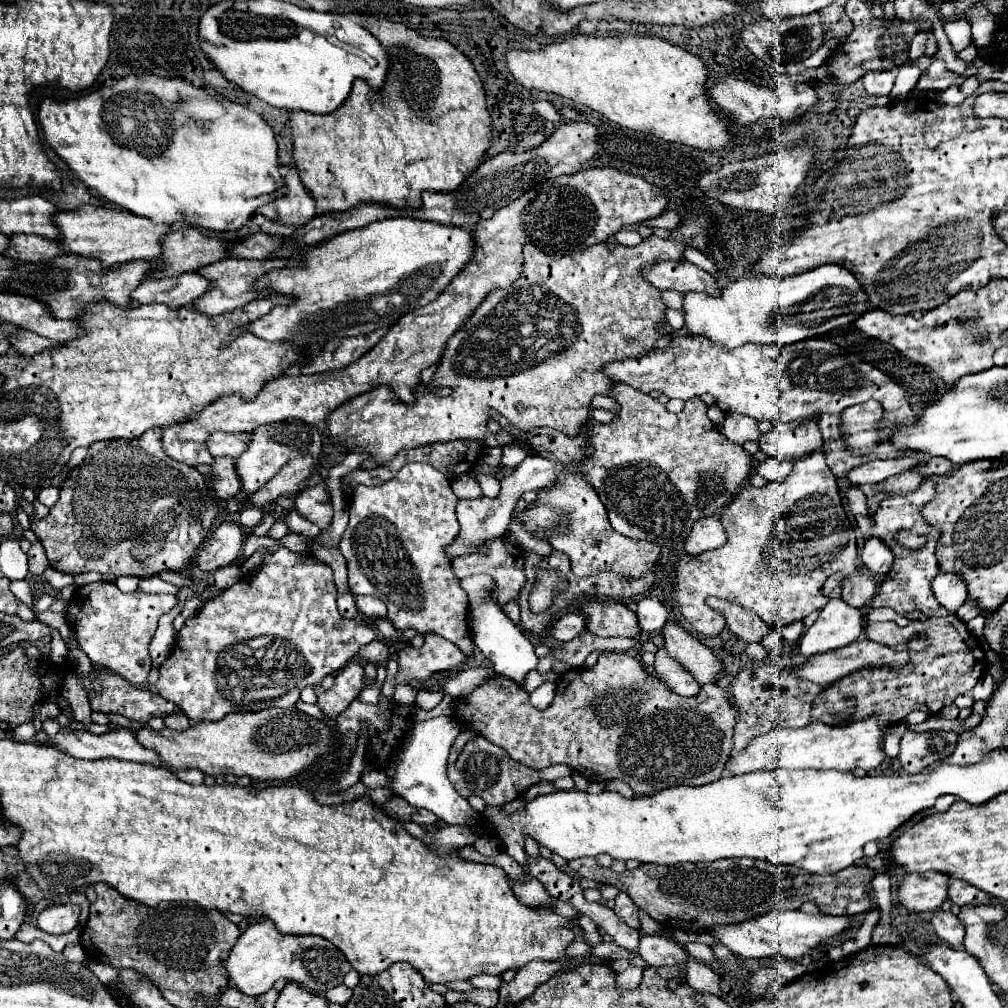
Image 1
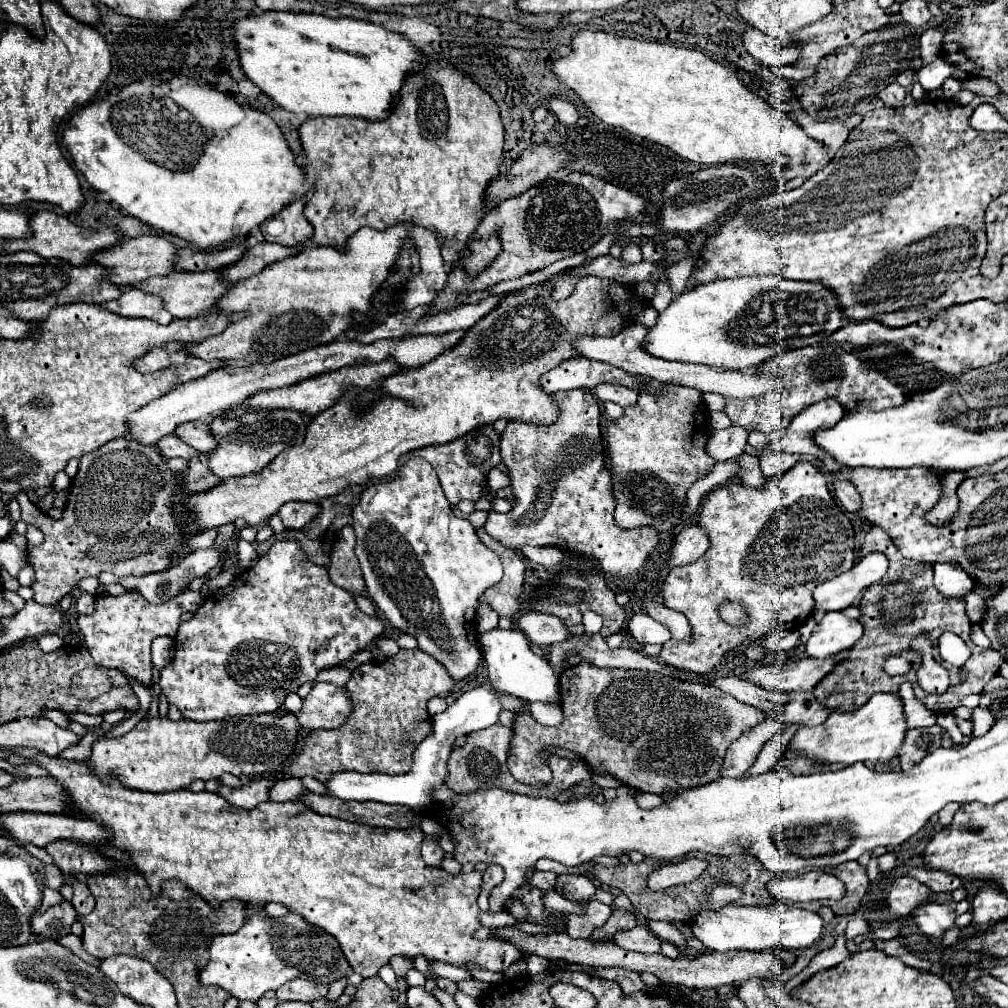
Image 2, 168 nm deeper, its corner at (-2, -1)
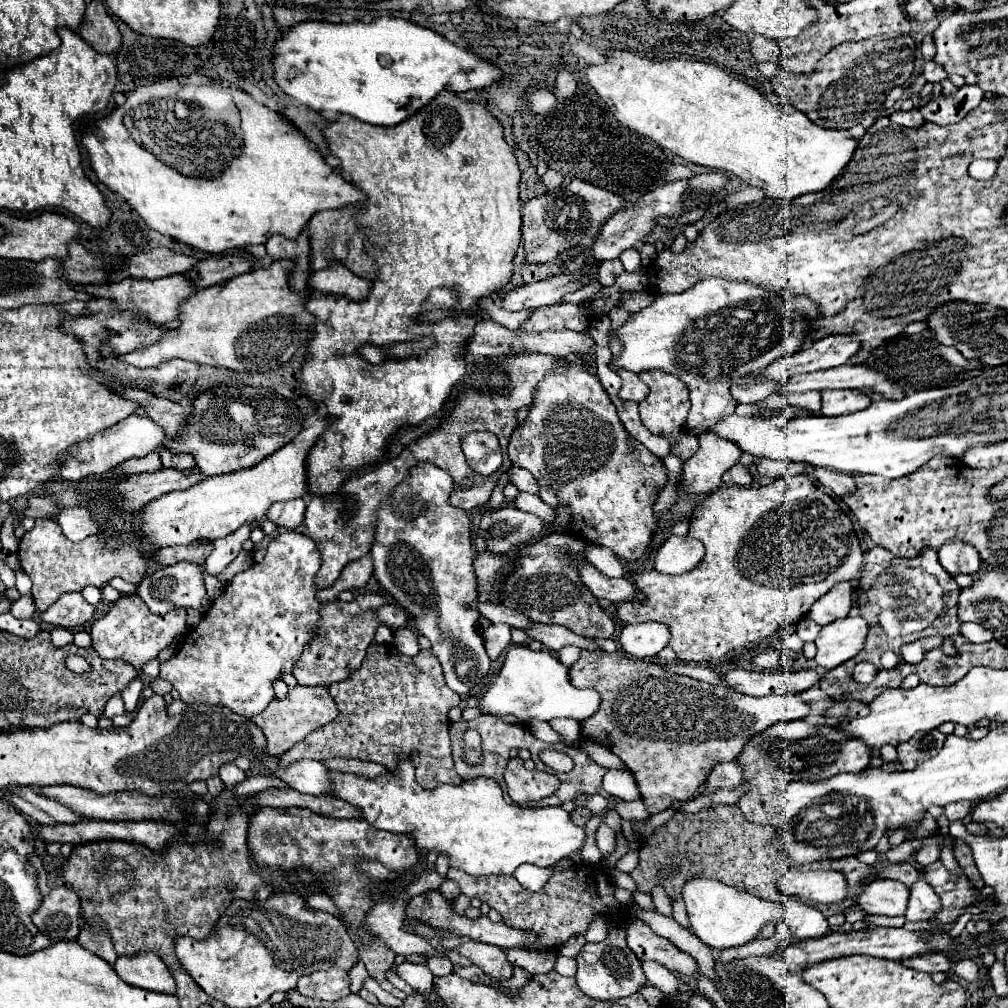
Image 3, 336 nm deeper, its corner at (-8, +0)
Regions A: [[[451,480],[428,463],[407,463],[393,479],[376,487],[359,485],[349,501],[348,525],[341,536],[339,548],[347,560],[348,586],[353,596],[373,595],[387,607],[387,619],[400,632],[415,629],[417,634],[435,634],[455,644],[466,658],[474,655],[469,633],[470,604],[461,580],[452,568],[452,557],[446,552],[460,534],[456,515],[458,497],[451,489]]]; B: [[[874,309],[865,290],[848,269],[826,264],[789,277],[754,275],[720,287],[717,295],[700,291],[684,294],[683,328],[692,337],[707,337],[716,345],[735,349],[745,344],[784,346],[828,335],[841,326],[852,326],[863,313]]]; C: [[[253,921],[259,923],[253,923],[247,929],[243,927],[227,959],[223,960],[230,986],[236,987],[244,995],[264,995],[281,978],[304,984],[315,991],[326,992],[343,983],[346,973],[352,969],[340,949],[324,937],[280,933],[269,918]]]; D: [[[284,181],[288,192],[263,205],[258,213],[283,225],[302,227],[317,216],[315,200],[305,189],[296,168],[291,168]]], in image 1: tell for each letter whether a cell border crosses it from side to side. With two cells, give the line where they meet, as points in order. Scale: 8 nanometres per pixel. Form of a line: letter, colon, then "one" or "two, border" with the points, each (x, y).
A: one
B: one
C: one
D: one

